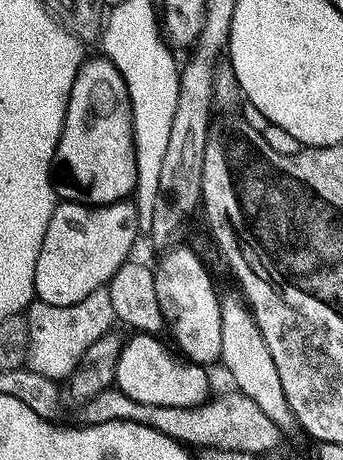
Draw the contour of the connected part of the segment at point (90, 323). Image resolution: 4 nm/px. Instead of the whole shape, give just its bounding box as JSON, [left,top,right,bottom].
[26,287,117,381]

